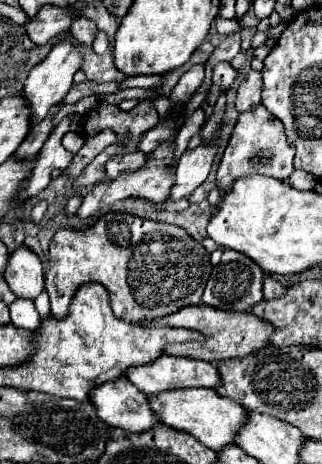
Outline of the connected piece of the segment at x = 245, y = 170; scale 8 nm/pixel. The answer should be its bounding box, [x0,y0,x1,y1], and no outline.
[217,104,295,194]

